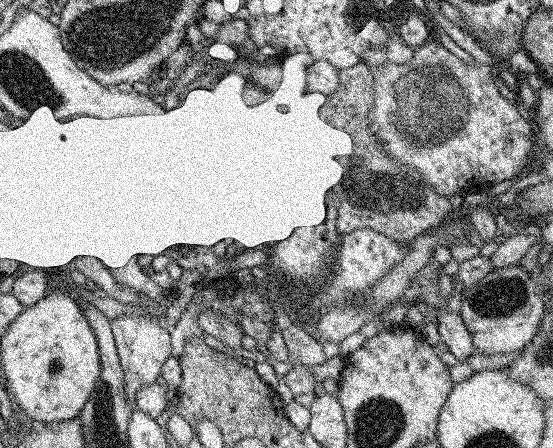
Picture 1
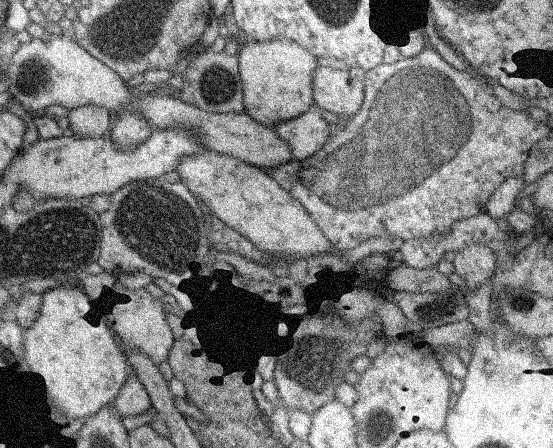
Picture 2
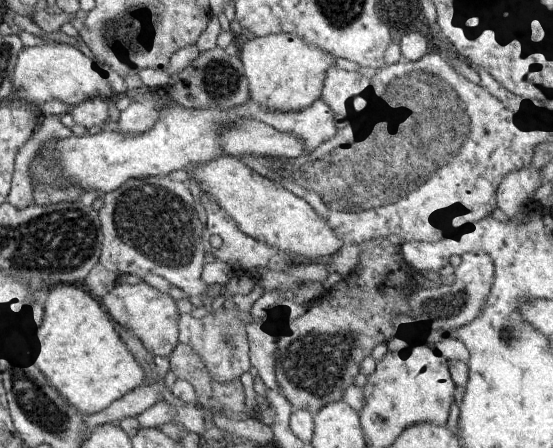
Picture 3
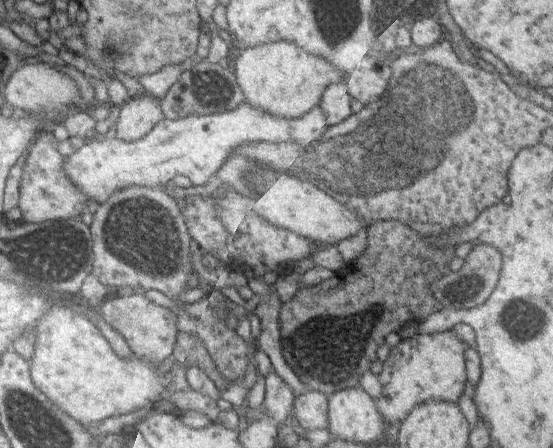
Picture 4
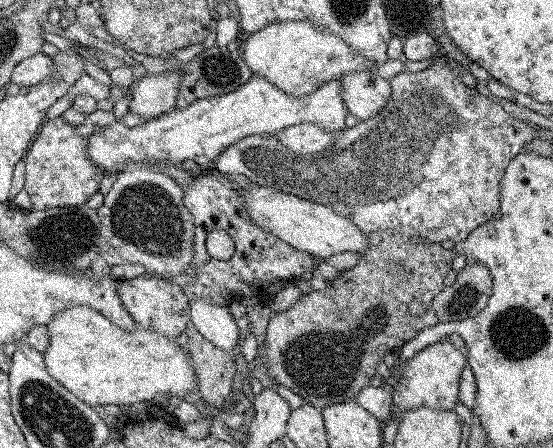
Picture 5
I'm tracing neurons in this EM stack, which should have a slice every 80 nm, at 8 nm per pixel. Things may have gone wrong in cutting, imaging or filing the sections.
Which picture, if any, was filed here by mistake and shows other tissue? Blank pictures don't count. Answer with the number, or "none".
none

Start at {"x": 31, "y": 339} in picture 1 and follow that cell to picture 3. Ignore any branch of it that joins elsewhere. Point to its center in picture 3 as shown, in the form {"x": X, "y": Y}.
{"x": 77, "y": 347}

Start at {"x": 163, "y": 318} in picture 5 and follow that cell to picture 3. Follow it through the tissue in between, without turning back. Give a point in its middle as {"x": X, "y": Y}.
{"x": 152, "y": 316}

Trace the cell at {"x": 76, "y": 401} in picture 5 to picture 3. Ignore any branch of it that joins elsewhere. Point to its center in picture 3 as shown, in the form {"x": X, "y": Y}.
{"x": 42, "y": 416}

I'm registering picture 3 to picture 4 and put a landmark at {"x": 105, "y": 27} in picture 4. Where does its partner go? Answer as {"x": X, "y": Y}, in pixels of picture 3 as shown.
{"x": 114, "y": 13}

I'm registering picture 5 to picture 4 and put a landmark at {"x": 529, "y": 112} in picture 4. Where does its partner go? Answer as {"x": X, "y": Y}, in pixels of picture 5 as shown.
{"x": 520, "y": 126}

